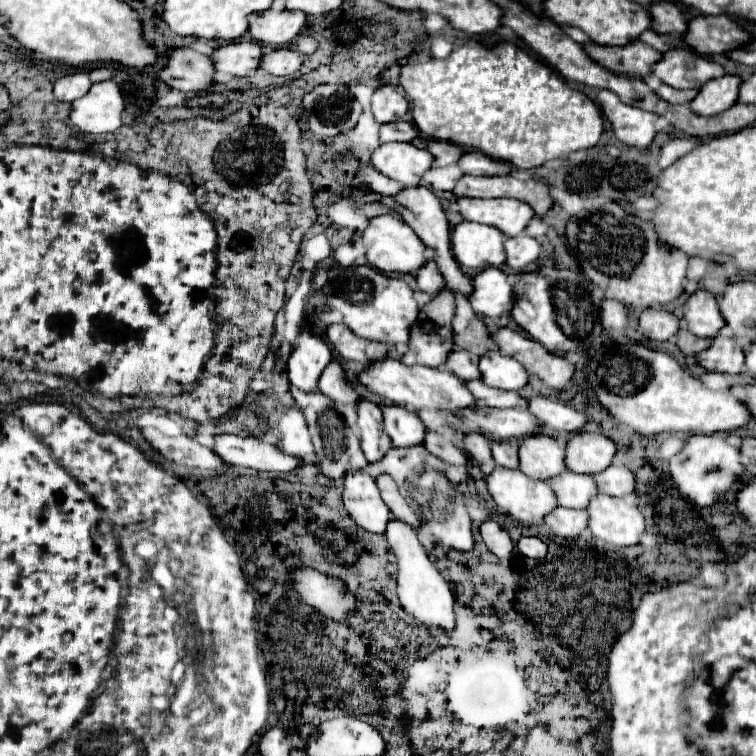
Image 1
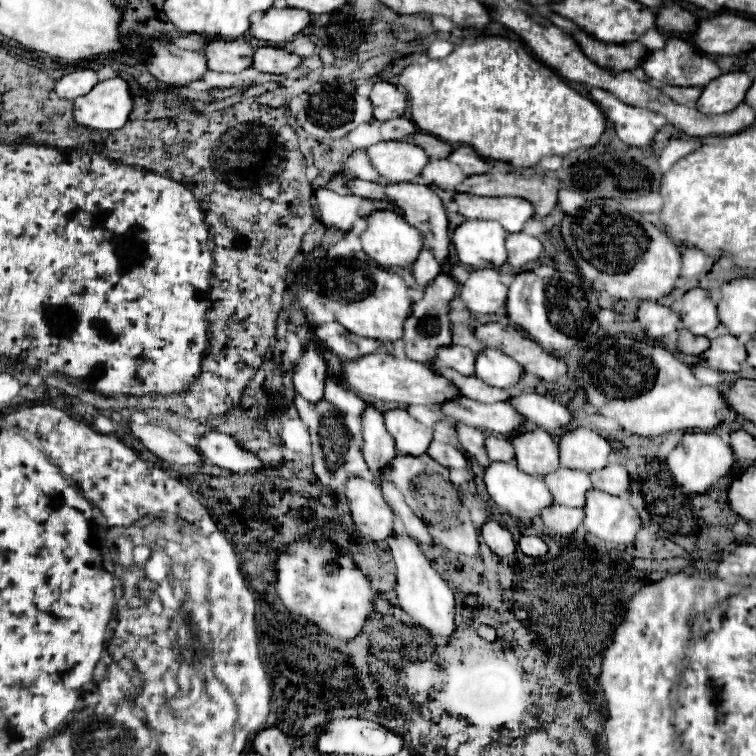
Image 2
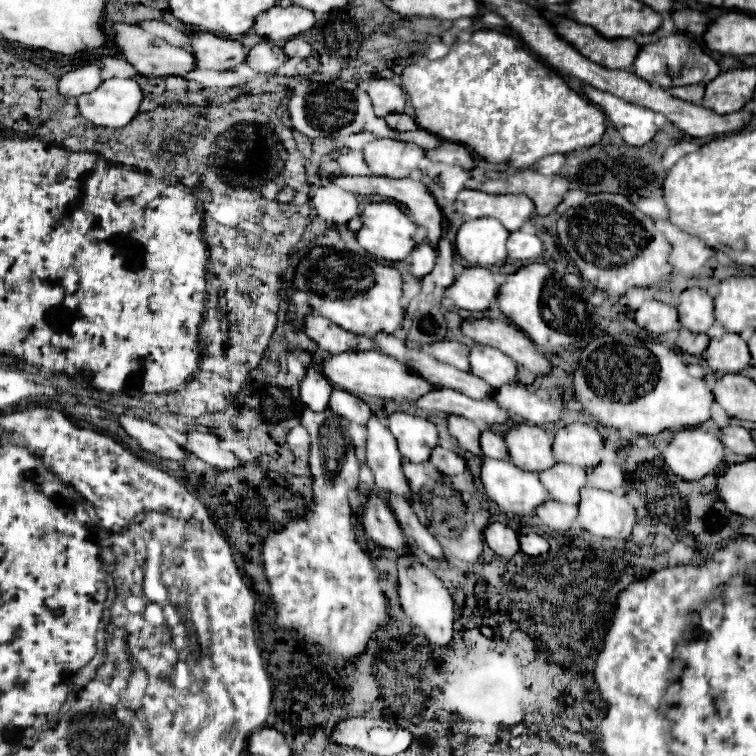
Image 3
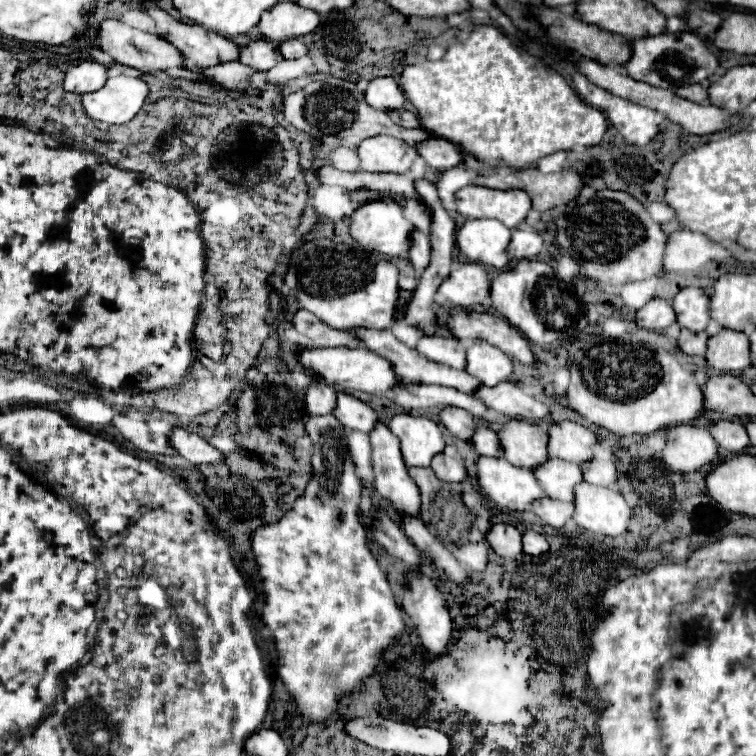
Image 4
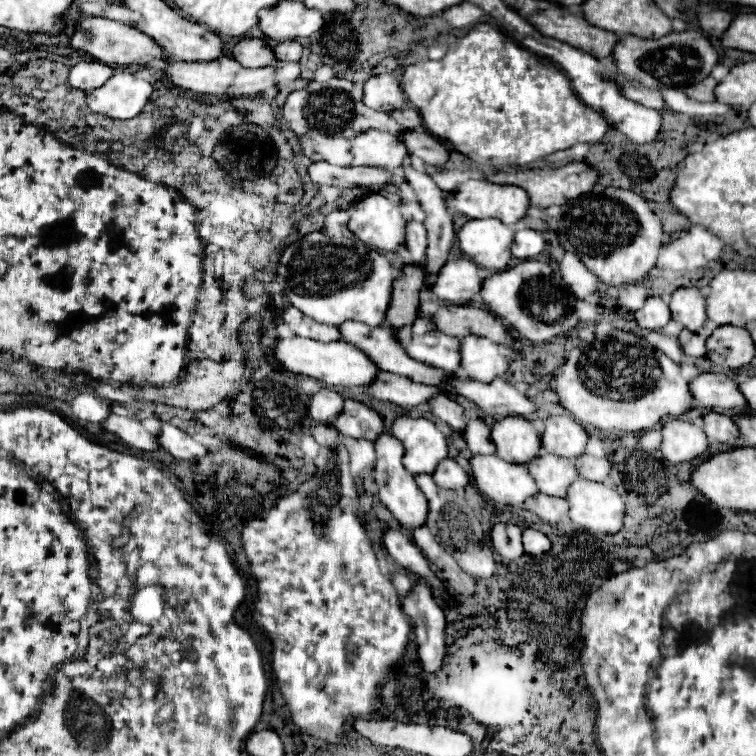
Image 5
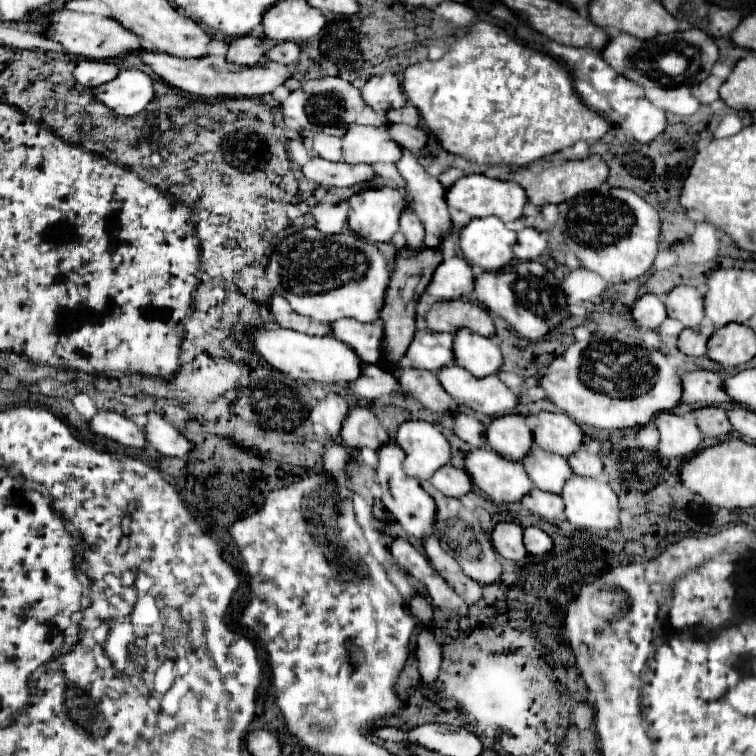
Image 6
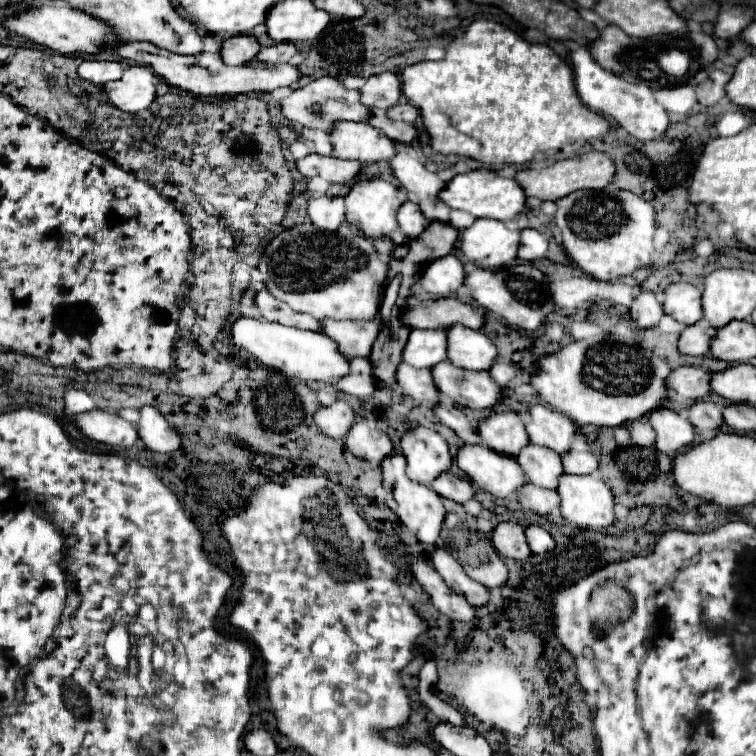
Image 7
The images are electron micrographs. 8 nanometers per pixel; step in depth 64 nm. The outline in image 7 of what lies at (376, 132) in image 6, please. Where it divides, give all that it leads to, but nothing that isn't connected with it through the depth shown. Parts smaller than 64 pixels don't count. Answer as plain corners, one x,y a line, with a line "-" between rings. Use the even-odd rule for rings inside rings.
350,120
334,122
330,140
332,140
332,154
342,160
380,162
390,160
396,154
394,142
388,136
384,136
384,132
364,122
350,122

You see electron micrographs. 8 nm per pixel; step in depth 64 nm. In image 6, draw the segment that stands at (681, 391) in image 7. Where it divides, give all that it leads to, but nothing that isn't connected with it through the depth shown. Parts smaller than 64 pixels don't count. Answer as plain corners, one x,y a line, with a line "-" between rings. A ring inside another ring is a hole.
694,370
694,372
682,372
682,402
698,404
698,406
720,406
728,404
726,392
722,390
722,378
708,370

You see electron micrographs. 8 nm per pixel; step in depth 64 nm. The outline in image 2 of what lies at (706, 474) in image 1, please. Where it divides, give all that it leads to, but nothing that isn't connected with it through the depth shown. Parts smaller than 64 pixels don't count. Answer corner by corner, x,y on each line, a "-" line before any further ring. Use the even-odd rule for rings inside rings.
694,432
694,434
684,434
680,438
680,444
668,454
666,464
674,476
674,480
688,492
694,494
704,494
706,488
720,478
726,478
732,474
732,464
734,464
734,454
730,446
714,432

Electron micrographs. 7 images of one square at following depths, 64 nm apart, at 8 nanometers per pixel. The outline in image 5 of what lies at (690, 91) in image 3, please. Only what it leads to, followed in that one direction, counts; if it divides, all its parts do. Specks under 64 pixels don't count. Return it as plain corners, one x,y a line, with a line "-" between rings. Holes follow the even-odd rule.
708,76
706,80
702,80
700,84
694,84
690,88
686,88
686,94
698,102
714,102
714,88
718,86
718,80
714,80
712,76

